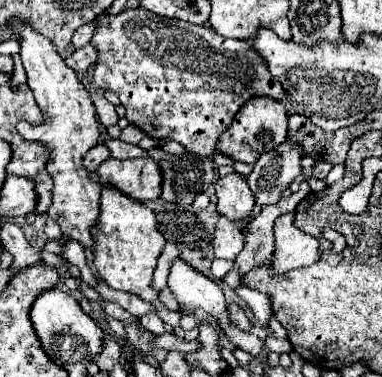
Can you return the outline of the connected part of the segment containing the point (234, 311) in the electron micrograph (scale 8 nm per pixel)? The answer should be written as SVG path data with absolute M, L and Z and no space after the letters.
M231 306L231 308L229 308L229 320L231 320L231 324L235 324L235 326L241 328L241 330L251 330L249 318L247 318L245 312L243 312L241 308L237 308L237 306Z

